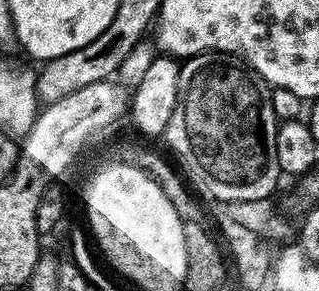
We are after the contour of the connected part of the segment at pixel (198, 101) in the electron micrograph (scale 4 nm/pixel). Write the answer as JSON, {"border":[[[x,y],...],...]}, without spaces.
{"border":[[[199,52],[181,63],[178,98],[162,140],[180,159],[183,175],[206,195],[221,202],[266,200],[282,180],[274,154],[277,127],[269,85],[255,70],[235,54]]]}

